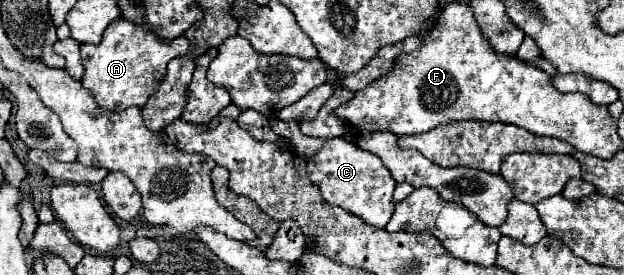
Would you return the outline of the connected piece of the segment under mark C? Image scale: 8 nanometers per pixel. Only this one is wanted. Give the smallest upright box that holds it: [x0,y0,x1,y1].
[308,137,396,227]

